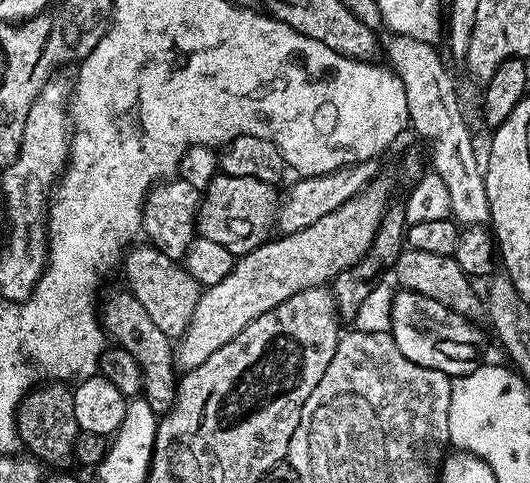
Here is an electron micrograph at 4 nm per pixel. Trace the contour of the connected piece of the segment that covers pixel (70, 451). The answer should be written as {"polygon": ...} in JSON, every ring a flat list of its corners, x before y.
{"polygon":[[60,381,37,386,24,396,16,411,16,428,20,434,21,444,25,448,29,447,33,451,29,452,41,464,68,462,71,464,76,449,76,436,81,432,78,417,74,417,74,397,71,390]]}

